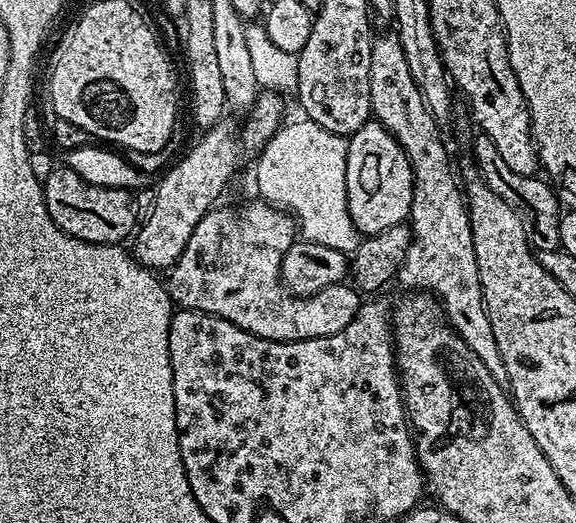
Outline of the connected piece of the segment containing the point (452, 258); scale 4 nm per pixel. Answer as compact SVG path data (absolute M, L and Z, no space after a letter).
M389 31L382 37L373 37L370 103L372 116L384 132L390 133L404 147L413 168L413 198L407 218L412 228L412 239L406 257L408 268L404 270L403 277L413 284L410 286L420 287L439 298L449 324L460 332L469 349L475 351L483 363L487 363L491 375L504 382L505 364L499 355L485 310L463 185L453 174L449 149L441 138L442 126L437 124L431 111L427 111L423 95L419 95L419 87L415 87L415 79L411 79L411 70L407 67L407 58L403 55L396 32Z

